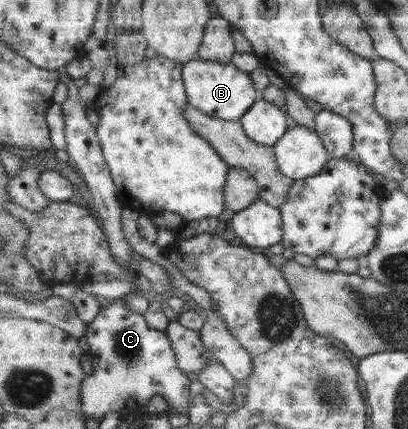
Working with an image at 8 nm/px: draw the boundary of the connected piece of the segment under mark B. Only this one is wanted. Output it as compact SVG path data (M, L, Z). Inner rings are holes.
M200 57L186 62L184 83L187 87L189 104L210 117L226 121L241 121L259 97L251 75L232 62L225 64Z

